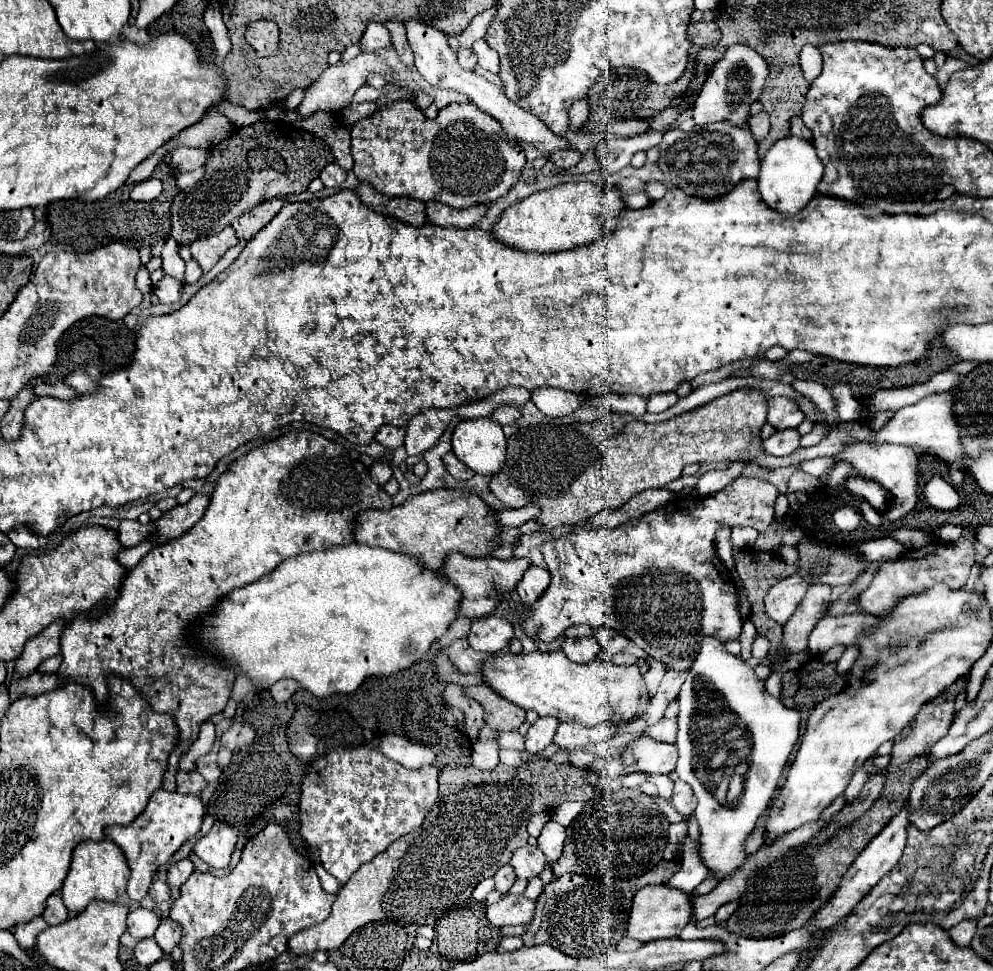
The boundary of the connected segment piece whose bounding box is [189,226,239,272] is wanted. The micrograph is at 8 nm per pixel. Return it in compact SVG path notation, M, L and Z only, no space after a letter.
M233 226L223 228L223 232L215 234L215 236L207 236L203 240L195 240L195 244L191 244L191 254L193 258L199 262L199 266L203 268L203 272L209 272L217 260L231 248L235 246L239 240L235 236Z

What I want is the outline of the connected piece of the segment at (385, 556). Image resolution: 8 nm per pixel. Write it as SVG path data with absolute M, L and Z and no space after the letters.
M351 542L351 544L343 544L343 546L335 546L335 548L303 552L295 558L283 560L283 564L279 564L279 568L275 568L271 574L265 574L263 578L259 578L253 584L233 590L225 600L221 600L217 604L219 608L215 608L215 612L211 616L207 616L207 620L201 622L201 628L195 630L195 640L203 646L203 650L219 656L227 664L237 664L239 670L243 674L247 674L253 680L253 684L257 684L259 688L271 688L271 684L275 684L281 678L293 678L313 696L325 698L325 696L331 696L337 692L345 692L345 694L355 692L371 676L393 674L393 672L409 668L411 664L421 660L421 656L429 650L429 646L435 640L439 640L449 630L449 626L455 622L455 618L459 616L459 602L461 602L459 590L441 572L433 572L433 570L425 568L421 562L417 562L415 556L407 556L403 552L393 552L387 548Z

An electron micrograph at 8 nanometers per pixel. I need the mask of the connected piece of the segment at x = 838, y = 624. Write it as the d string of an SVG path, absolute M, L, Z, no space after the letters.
M855 612L849 616L823 616L807 638L809 650L813 654L823 654L835 644L851 646L861 632L869 632L875 622L877 616L869 616L865 612Z

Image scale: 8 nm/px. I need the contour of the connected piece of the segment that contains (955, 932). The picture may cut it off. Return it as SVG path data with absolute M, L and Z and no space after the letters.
M963 920L949 930L949 936L957 946L969 946L971 938L975 934L975 926L977 926L975 920Z

